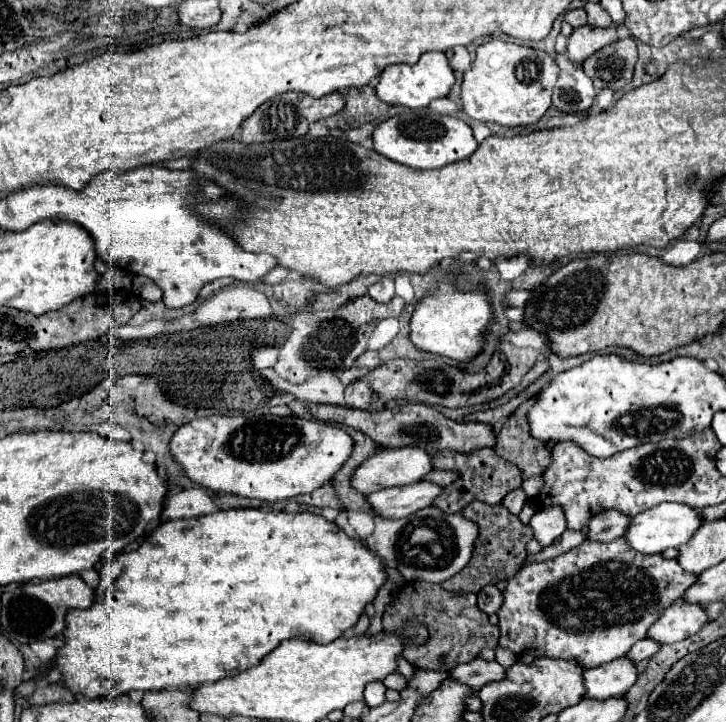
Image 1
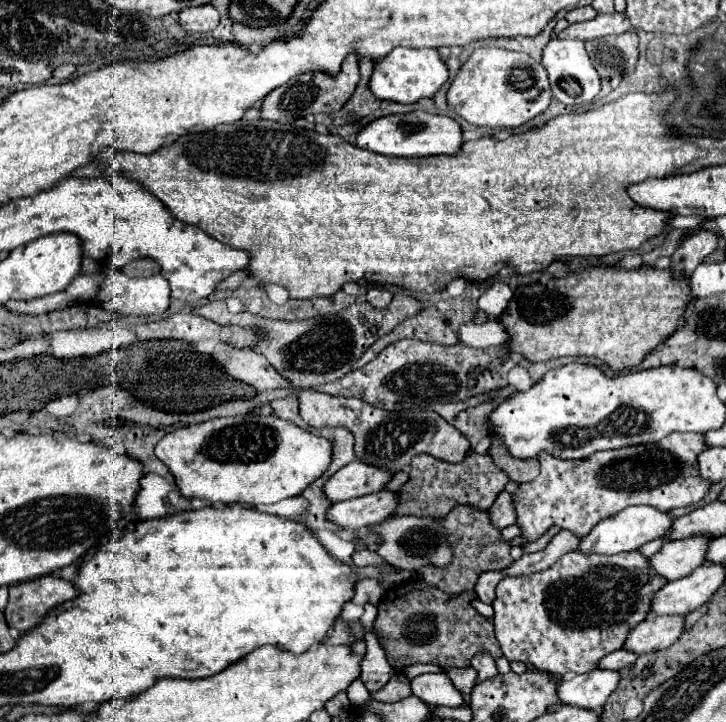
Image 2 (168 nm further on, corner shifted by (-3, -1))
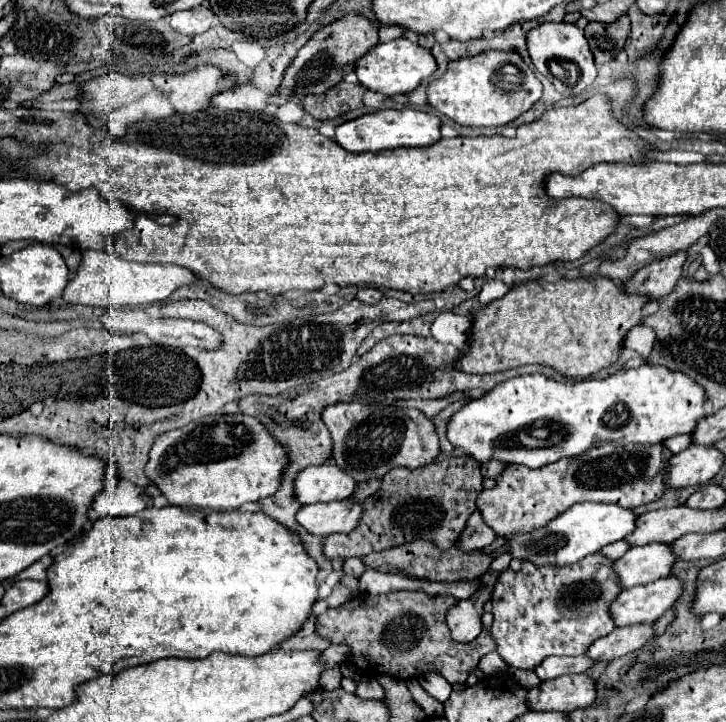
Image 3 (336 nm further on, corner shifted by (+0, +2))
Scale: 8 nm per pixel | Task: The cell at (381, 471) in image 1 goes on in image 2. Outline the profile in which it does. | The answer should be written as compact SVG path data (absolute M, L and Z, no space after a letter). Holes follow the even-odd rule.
M354 460L342 466L336 474L332 474L324 484L324 496L330 502L342 502L358 496L366 496L378 492L390 480L390 472L366 466L360 460Z

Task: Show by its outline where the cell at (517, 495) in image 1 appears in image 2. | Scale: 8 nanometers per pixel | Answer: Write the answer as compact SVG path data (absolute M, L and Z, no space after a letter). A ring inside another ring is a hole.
M500 492L496 502L486 512L490 516L490 524L494 524L494 528L498 528L498 530L502 530L510 524L516 524L516 512L512 506L512 496L508 492Z

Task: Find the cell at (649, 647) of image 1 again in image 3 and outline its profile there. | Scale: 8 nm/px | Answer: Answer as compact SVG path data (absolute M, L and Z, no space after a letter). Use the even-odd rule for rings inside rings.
M587 655L581 657L549 657L545 659L541 665L535 667L535 673L541 681L559 677L559 675L569 675L569 673L585 673L587 669L591 669L597 661L595 659L587 659Z

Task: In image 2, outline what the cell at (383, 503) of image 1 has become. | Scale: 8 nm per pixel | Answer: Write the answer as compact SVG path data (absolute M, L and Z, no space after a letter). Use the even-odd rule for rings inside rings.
M380 490L368 496L336 502L326 512L326 522L336 524L340 528L368 528L372 524L382 524L388 516L394 514L398 506L396 492Z

